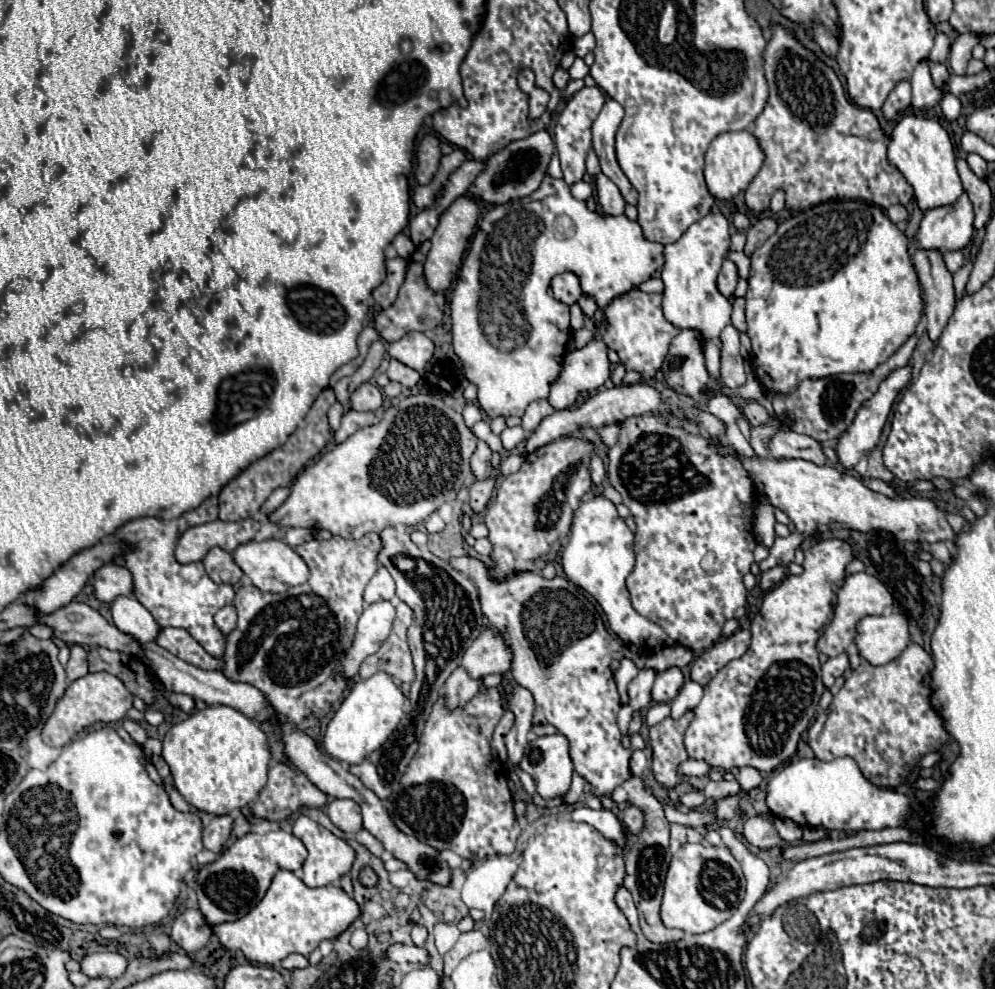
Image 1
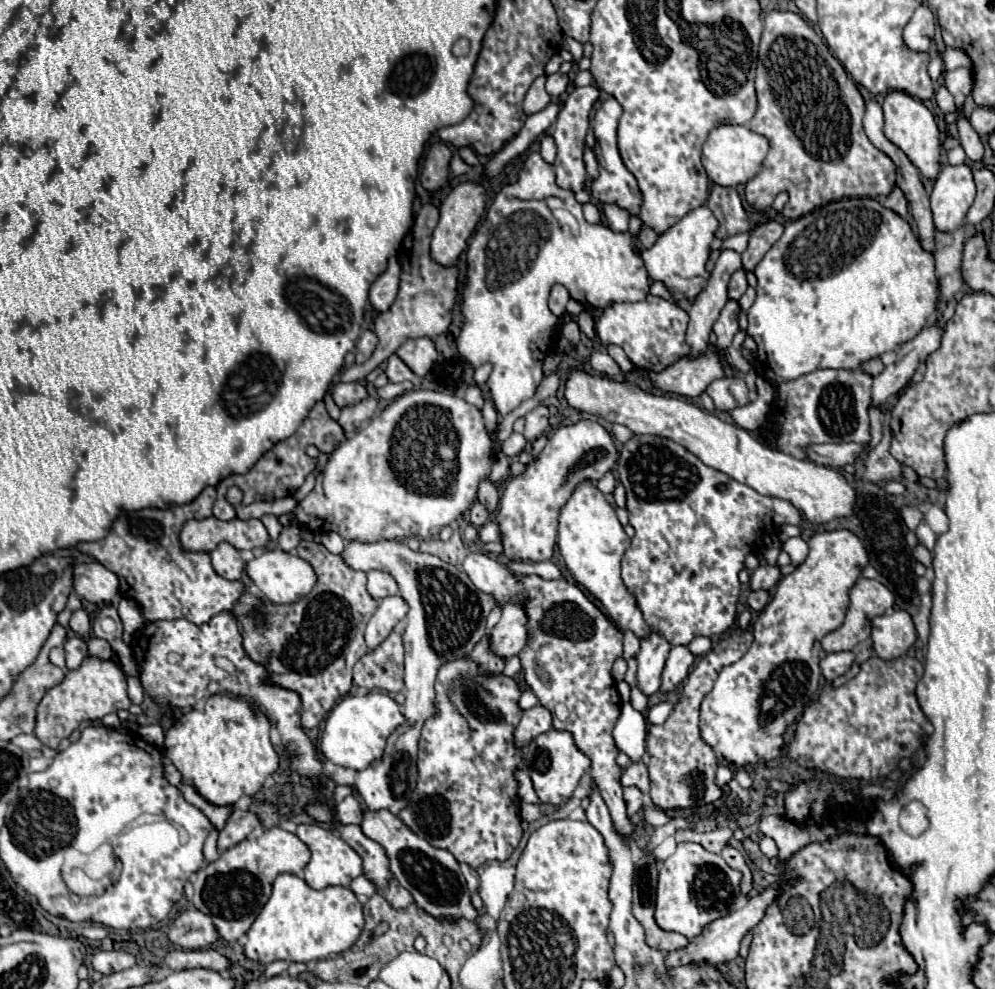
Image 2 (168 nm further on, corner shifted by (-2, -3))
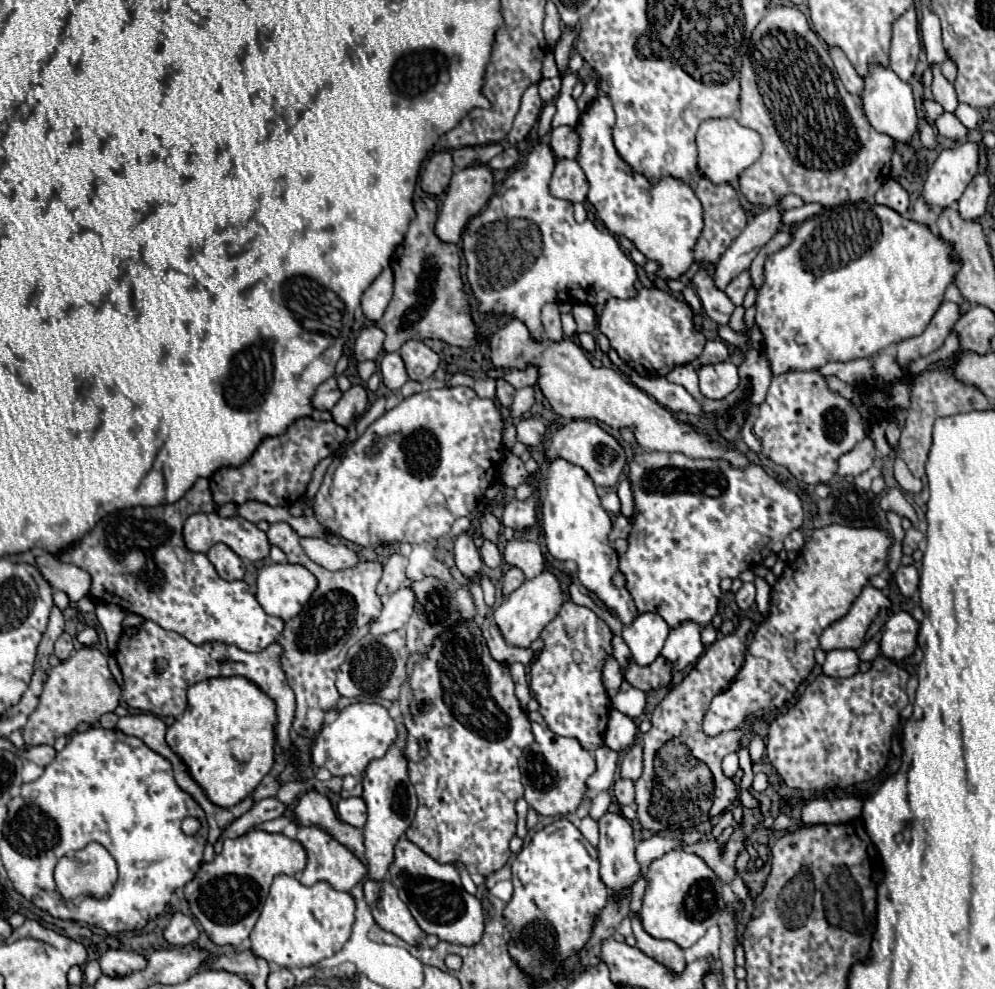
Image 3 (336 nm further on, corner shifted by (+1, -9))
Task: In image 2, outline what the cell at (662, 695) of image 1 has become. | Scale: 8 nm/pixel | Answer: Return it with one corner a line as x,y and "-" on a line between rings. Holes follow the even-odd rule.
672,647
668,659
666,659
666,667
662,673
662,693
670,693
676,691
680,687
680,683
688,677
688,669
694,663
694,655
688,651
688,647

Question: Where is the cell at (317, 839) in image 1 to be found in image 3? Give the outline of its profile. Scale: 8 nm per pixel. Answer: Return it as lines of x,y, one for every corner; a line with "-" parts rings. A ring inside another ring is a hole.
317,825
299,827
297,841
307,851
307,867
299,879
303,885
315,885
317,881
329,881
337,891
351,891
353,885
359,883
367,875
367,865
349,847
339,843
333,835
329,835

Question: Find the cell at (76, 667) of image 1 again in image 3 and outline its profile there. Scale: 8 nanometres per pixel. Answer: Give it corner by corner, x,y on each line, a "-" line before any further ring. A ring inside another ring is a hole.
63,633
63,635
55,641
55,655
57,655
61,661
65,661
65,659
69,659
71,651
73,651
73,641
71,641
71,637
69,637
67,633

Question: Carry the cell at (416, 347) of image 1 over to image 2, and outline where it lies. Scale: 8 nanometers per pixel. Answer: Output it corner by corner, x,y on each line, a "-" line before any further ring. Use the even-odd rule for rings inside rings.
428,337
422,339
408,339
398,351
398,357
402,357
402,361
406,361
406,365
410,365
410,369
418,375
424,377
432,363
436,361
436,347

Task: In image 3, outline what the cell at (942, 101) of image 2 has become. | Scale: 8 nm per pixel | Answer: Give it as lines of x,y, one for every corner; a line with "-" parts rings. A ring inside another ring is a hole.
943,113
937,121
937,131
941,133
941,137
951,139
951,141
961,141
963,137
967,137
967,127
963,127
963,123
953,115
953,113

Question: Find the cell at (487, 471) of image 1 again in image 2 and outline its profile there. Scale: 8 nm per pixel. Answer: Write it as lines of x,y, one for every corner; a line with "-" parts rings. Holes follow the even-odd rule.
484,477
484,479
480,481
478,501
484,503
490,513
494,513
494,509
496,509
496,505
498,505
498,491
496,491
496,485
494,485
488,477

